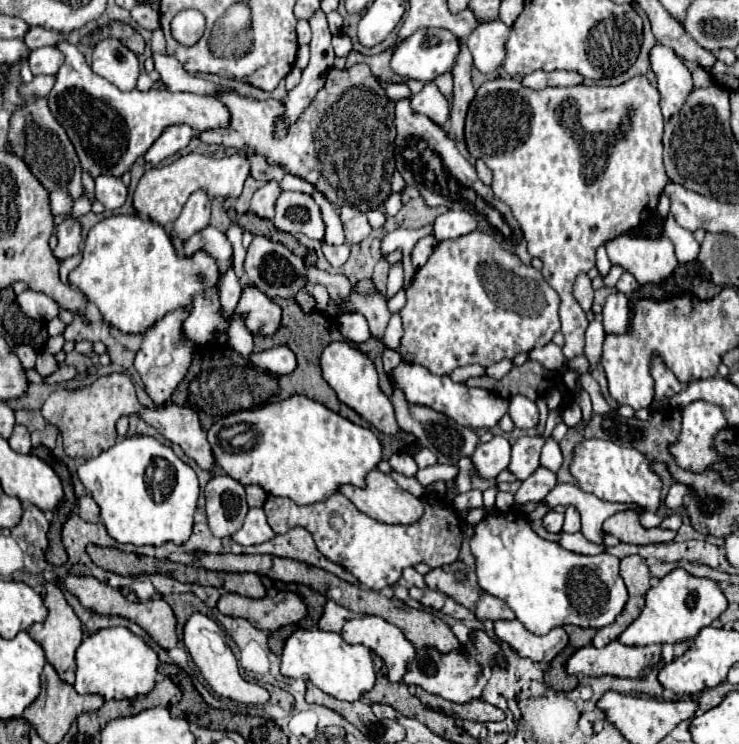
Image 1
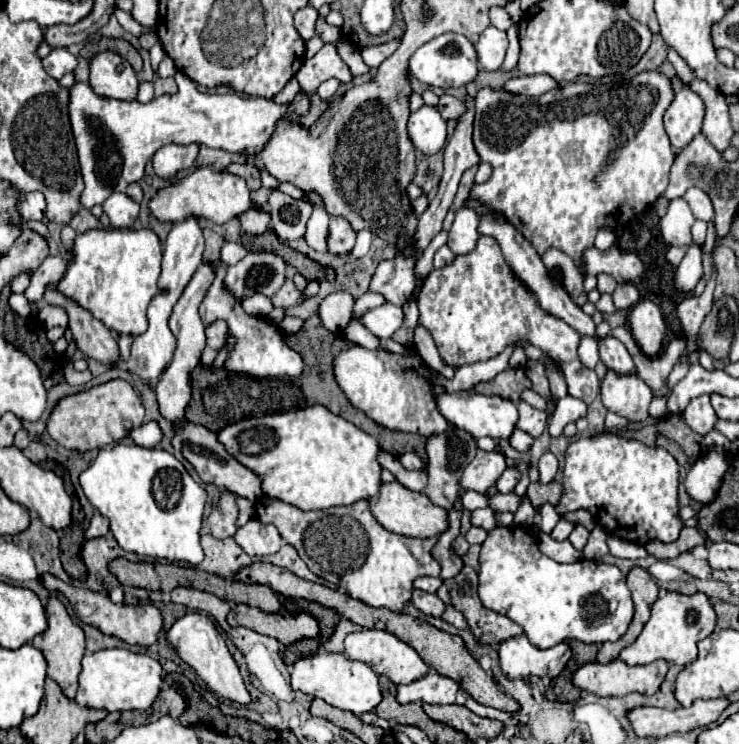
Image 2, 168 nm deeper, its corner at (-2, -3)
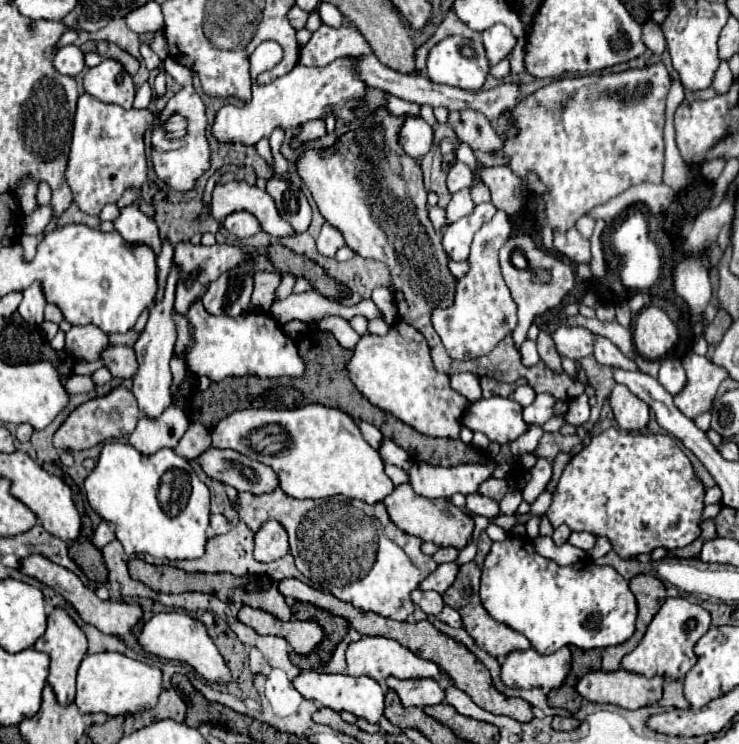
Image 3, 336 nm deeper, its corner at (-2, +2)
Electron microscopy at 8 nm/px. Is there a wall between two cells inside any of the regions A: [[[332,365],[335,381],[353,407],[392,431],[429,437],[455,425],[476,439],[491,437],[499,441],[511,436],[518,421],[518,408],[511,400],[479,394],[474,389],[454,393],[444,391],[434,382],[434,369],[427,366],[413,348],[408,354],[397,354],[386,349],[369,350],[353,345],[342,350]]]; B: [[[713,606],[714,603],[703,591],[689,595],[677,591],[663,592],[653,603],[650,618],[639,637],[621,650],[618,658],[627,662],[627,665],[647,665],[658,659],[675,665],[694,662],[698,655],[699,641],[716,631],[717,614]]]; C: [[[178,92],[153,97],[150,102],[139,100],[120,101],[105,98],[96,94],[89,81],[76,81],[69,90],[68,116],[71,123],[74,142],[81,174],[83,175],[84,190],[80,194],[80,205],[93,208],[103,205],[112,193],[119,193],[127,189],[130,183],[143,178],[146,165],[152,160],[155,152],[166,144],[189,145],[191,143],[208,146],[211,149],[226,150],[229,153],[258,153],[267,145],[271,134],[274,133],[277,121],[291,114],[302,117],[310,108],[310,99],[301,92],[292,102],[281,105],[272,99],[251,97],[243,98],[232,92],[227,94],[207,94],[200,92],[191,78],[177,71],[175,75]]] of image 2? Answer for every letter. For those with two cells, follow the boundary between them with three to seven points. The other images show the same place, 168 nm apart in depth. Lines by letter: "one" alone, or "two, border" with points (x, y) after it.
A: two, border (443, 391), (437, 392), (433, 399), (436, 409), (451, 425)
B: one
C: one

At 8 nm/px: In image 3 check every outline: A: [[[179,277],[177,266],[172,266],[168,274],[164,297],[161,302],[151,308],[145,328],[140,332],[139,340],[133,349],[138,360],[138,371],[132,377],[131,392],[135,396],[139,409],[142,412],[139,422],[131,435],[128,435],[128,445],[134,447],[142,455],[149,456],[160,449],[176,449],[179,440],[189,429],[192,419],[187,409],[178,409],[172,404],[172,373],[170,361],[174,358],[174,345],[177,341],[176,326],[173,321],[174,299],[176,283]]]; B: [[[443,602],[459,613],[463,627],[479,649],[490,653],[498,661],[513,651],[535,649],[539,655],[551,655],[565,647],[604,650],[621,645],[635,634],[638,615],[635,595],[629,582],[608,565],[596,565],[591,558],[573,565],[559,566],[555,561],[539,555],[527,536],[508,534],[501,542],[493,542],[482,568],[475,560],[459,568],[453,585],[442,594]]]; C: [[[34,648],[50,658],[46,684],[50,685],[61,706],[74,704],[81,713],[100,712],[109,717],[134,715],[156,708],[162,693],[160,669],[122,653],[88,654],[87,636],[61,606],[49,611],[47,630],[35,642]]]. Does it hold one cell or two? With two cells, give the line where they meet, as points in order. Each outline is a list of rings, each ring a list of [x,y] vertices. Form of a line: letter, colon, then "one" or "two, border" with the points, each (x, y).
A: two, border (172, 404), (154, 418), (142, 416)
B: two, border (482, 568), (479, 579), (479, 599), (482, 606), (495, 620), (518, 630), (532, 647)
C: two, border (87, 654), (82, 658), (77, 669), (74, 703)

